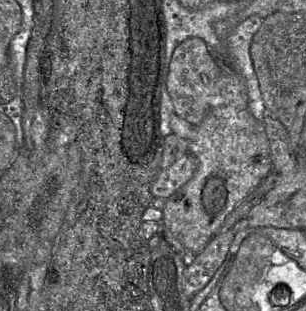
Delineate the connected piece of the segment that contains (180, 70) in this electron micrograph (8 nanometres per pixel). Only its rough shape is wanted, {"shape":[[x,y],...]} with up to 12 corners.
{"shape":[[199,37],[174,50],[167,88],[196,126],[218,105],[222,70]]}

